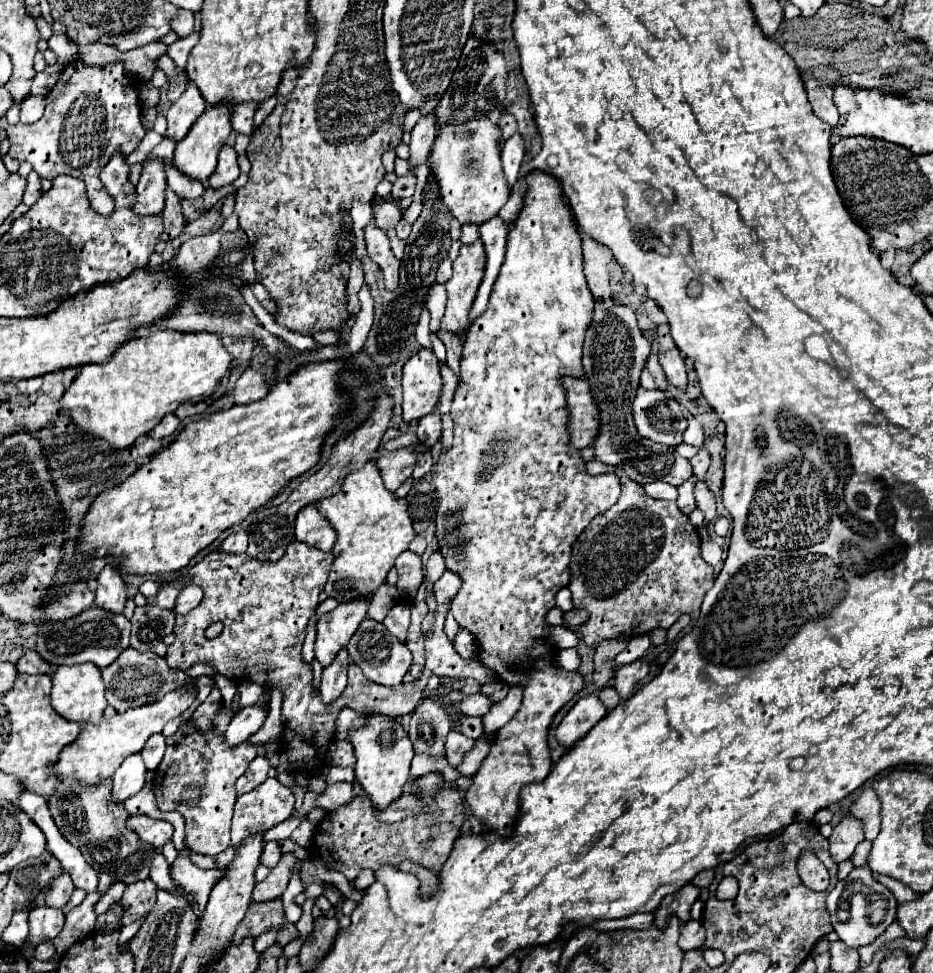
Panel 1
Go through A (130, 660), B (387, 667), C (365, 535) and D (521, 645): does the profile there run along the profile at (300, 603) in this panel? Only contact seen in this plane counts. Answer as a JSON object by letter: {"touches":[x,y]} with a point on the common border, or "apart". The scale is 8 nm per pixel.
{"A":{"touches":[171,667]},"B":{"touches":[373,681]},"C":{"touches":[328,569]},"D":{"touches":[459,587]}}

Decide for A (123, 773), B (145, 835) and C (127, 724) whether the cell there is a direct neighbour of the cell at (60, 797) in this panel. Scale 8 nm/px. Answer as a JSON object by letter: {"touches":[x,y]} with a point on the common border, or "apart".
{"A":{"touches":[111,793]},"B":{"touches":[132,830]},"C":{"touches":[83,781]}}

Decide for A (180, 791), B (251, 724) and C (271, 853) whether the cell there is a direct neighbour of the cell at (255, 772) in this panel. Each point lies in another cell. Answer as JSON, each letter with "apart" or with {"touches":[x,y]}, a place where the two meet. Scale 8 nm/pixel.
{"A":{"touches":[243,774]},"B":"apart","C":"apart"}

